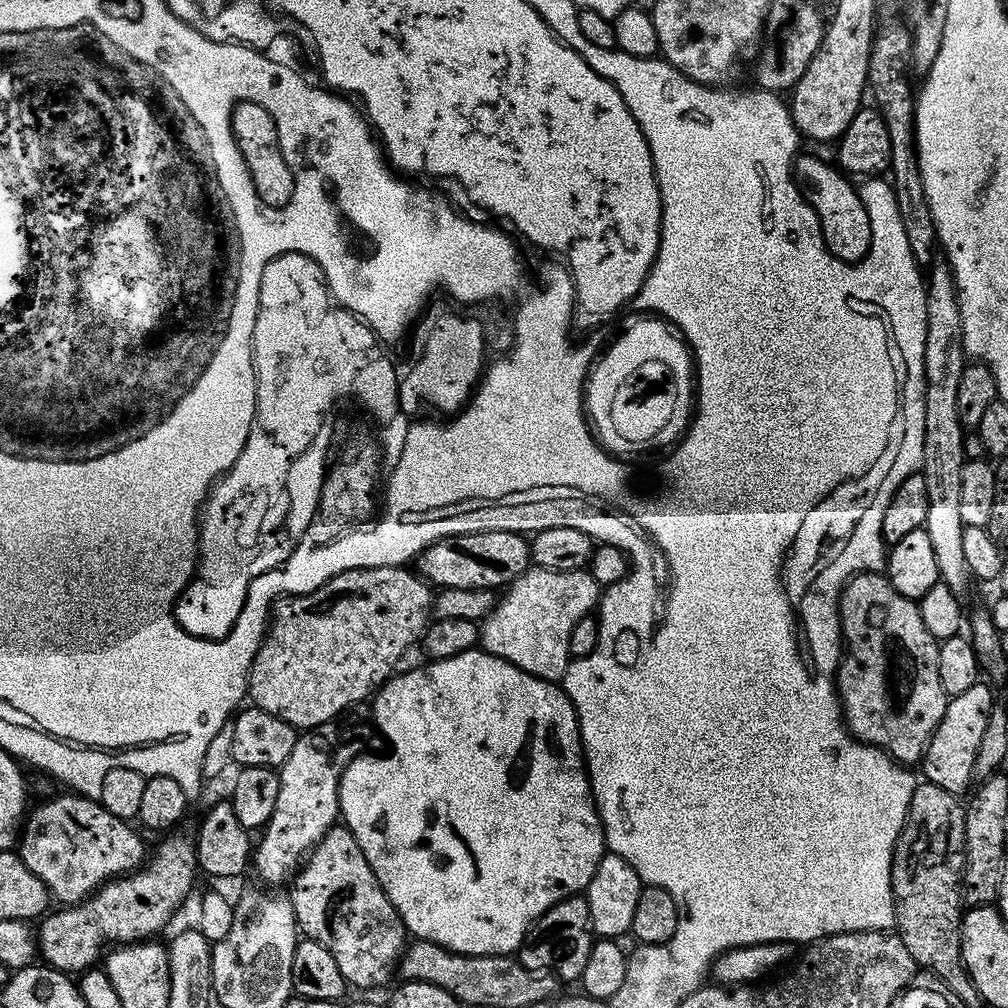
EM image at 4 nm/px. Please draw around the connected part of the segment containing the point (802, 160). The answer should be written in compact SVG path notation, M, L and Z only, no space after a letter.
M800 154L797 155L792 165L792 175L805 202L810 205L818 218L828 252L840 260L845 260L847 264L856 264L859 260L863 260L870 250L872 213L869 212L867 203L858 191L857 185L855 188L851 184L853 181L835 163L832 164L827 164L820 156Z

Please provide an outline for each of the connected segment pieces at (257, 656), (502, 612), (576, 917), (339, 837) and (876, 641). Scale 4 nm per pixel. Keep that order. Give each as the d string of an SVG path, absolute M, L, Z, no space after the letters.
M378 566L346 570L332 575L318 590L277 600L272 605L264 640L255 649L248 671L247 695L251 703L298 730L307 730L333 723L335 716L351 704L367 701L397 671L396 663L415 640L417 643L423 637L430 623L433 589L423 576L410 569Z
M535 566L529 567L528 571L503 589L502 595L496 601L495 610L482 622L478 632L479 643L483 651L509 660L511 664L518 665L522 670L538 678L553 682L563 681L570 663L568 654L570 634L574 626L578 626L578 622L597 607L601 595L600 585L594 582L594 578L587 570L559 572Z
M577 894L560 900L552 908L536 919L524 943L518 949L518 959L522 966L532 972L541 974L554 970L561 981L579 981L582 970L586 966L586 958L590 958L590 950L594 943L594 933L588 923L588 901L583 895Z
M333 826L316 843L316 847L303 861L302 867L293 875L290 887L292 887L290 901L299 931L307 939L326 946L326 950L334 954L334 962L338 962L338 970L342 970L342 978L351 987L353 984L356 988L380 988L391 978L392 972L394 976L398 968L397 961L406 948L404 920L394 910L370 862L366 862L366 854L362 854L362 846L358 846L354 834L350 834L348 828Z
M859 572L844 585L840 594L840 628L846 651L835 678L848 731L863 744L883 748L892 759L905 766L919 765L938 722L942 722L942 714L946 714L950 699L942 690L942 678L938 678L940 646L922 623L919 603L898 594L887 575Z

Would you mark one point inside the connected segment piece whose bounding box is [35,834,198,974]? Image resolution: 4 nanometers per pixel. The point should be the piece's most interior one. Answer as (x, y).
(131, 908)

